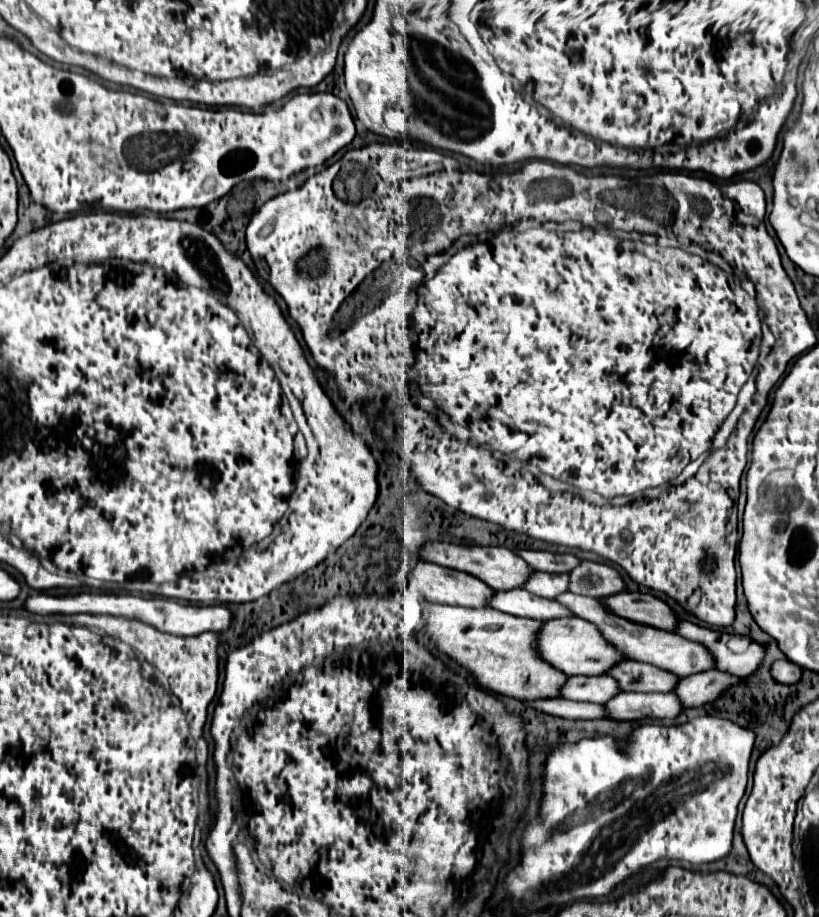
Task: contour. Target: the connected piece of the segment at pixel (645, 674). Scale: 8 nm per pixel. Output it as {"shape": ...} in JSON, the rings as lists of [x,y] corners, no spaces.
{"shape":[[[631,660],[617,662],[607,674],[619,684],[623,692],[671,692],[671,686],[675,686],[677,678],[667,674],[667,670]]]}

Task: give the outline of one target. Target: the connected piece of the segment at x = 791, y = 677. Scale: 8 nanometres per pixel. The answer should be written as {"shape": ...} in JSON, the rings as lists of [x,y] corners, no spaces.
{"shape":[[[775,660],[771,664],[771,676],[781,684],[795,684],[801,678],[801,668],[791,660]]]}

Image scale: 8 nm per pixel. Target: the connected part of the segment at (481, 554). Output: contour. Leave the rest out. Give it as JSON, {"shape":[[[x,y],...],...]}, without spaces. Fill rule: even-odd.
{"shape":[[[429,540],[419,548],[419,556],[421,556],[421,560],[467,572],[467,574],[483,580],[493,590],[519,588],[527,580],[527,574],[531,574],[527,562],[523,562],[523,558],[519,558],[513,550],[509,550],[505,546],[461,546],[461,544],[441,542],[441,540]]]}

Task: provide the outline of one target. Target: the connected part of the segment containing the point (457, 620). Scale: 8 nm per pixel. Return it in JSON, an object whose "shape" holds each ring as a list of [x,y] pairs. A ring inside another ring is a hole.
{"shape":[[[423,602],[425,632],[433,646],[469,670],[479,686],[517,700],[557,698],[559,686],[567,676],[551,670],[547,662],[539,662],[531,650],[533,636],[541,622],[503,614],[491,608],[463,608]]]}

